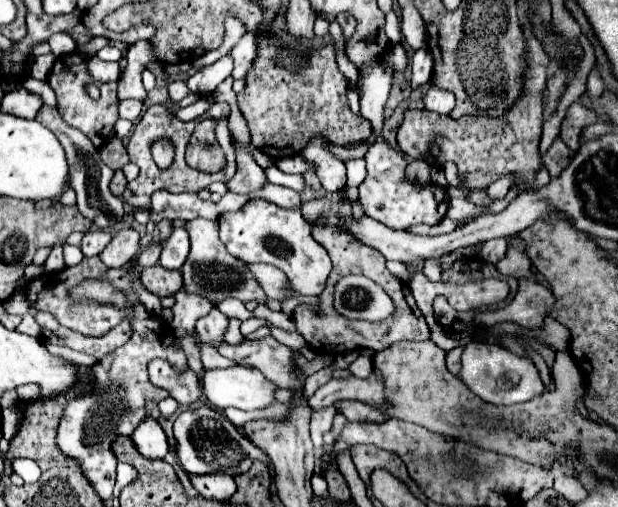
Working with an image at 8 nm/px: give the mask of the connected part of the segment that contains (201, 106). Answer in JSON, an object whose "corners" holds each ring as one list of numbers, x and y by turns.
{"corners":[[202,97,196,103,186,107,180,108,177,111,177,118,184,122,189,122,200,118,210,107,215,103,214,97]]}

